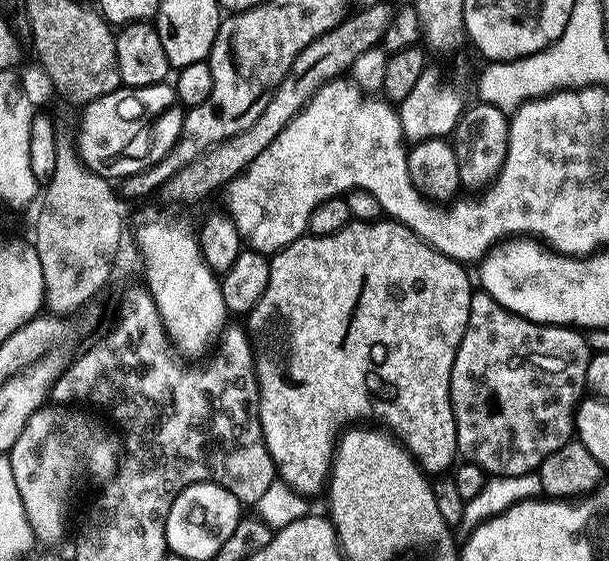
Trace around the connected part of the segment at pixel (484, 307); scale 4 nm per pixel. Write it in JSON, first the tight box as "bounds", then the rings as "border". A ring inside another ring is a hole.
{"bounds":[449,291,591,478],"border":[[[475,291],[471,295],[471,311],[467,319],[467,331],[463,331],[463,339],[459,343],[459,351],[455,355],[455,363],[451,367],[451,383],[449,384],[449,394],[453,404],[453,414],[455,415],[455,427],[457,428],[457,452],[468,464],[478,465],[484,469],[486,474],[494,478],[518,477],[524,473],[532,474],[540,470],[543,459],[551,455],[551,451],[559,451],[568,441],[575,437],[575,418],[577,407],[583,400],[586,392],[585,376],[587,375],[587,363],[591,356],[591,348],[585,342],[586,334],[573,327],[563,325],[540,325],[534,321],[523,319],[515,315],[507,307],[495,300],[495,298],[484,291]]]}

